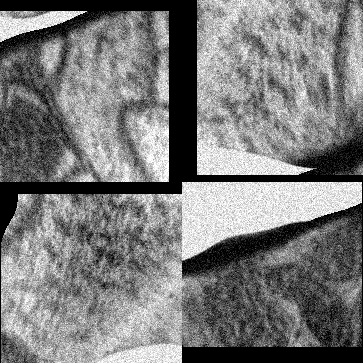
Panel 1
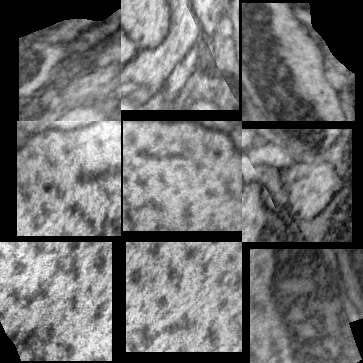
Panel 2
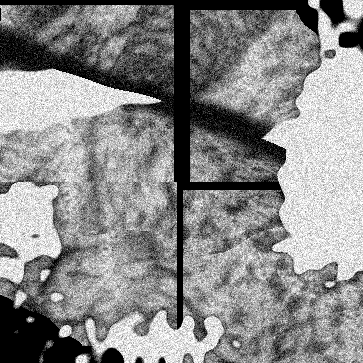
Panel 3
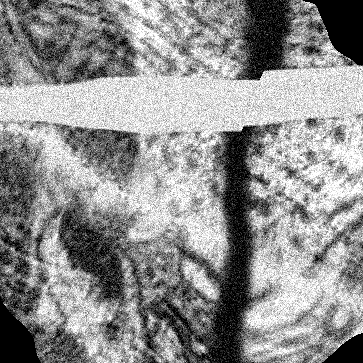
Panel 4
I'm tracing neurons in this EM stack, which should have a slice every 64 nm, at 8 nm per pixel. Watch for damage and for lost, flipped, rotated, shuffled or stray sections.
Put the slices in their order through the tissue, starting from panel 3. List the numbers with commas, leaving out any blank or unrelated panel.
3, 4, 2, 1

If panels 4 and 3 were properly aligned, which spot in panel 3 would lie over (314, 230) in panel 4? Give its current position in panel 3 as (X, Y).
(276, 350)

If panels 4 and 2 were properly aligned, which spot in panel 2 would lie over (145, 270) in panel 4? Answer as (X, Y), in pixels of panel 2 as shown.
(233, 70)

